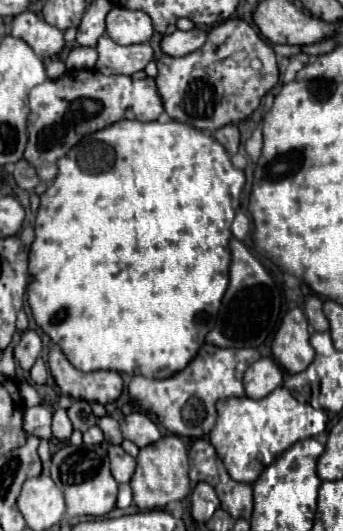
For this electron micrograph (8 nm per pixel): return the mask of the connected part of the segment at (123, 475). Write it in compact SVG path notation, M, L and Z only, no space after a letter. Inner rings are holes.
M110 446L108 458L110 458L110 466L112 466L112 476L118 482L130 482L132 472L136 470L136 460L132 456L128 456L122 450L122 446Z

